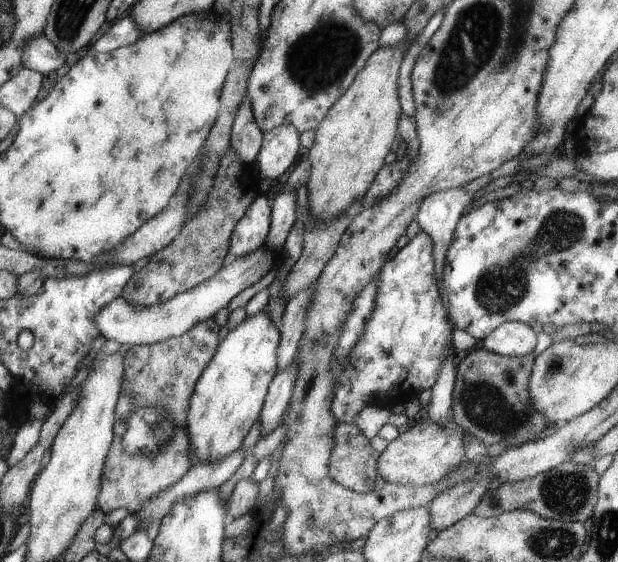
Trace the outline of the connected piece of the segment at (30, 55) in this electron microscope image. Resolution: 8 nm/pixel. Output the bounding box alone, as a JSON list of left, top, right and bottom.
[23,33,66,75]

